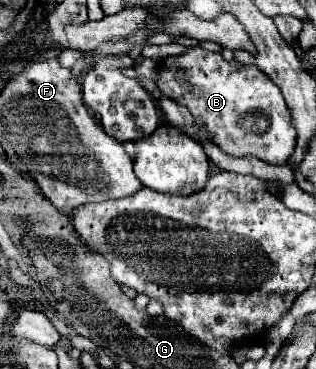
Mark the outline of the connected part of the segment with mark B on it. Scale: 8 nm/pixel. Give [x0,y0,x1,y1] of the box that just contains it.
[156,47,296,165]

